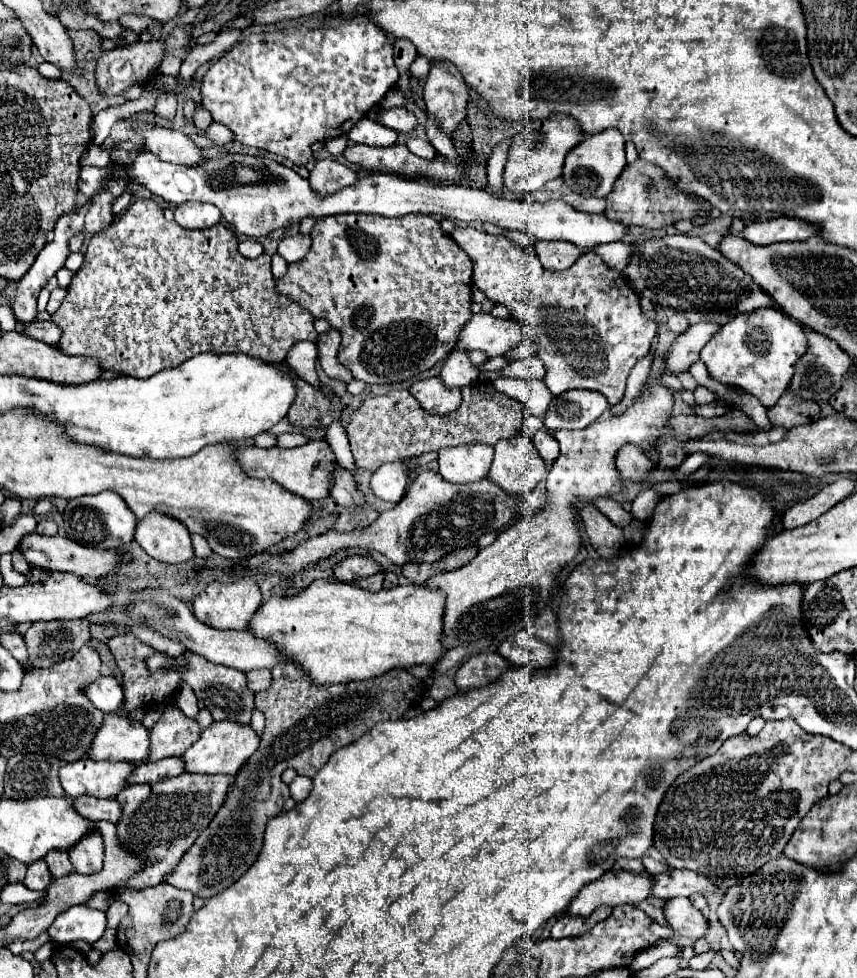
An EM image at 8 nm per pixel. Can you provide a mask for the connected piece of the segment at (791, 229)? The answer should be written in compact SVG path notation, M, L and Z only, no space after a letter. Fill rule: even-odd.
M775 217L765 221L753 221L743 231L741 237L753 245L771 245L781 241L805 241L819 233L819 227L809 221L793 217Z

